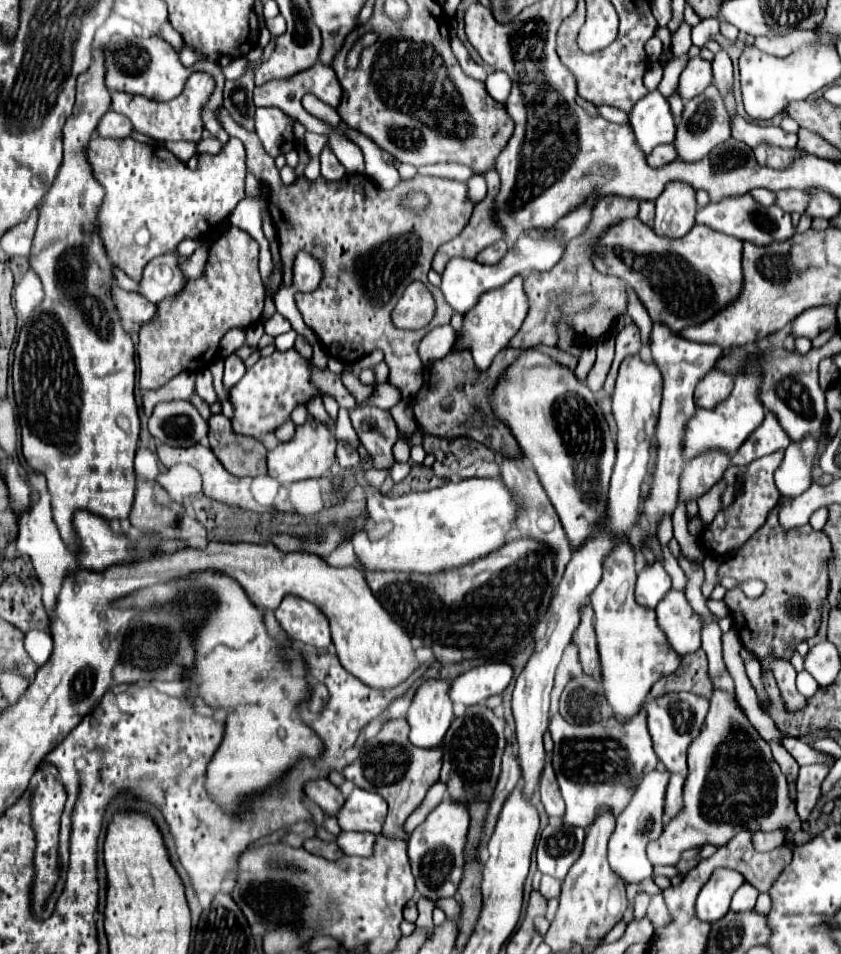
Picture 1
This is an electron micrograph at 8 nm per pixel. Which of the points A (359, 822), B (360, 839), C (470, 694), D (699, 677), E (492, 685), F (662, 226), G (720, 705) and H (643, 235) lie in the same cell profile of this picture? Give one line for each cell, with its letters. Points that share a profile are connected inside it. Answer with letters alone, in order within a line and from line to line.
A
B
C E
D
F
G
H

